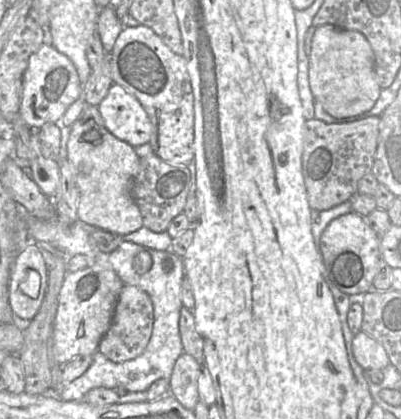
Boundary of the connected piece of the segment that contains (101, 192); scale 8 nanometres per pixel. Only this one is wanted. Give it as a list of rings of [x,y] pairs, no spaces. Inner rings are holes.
[[[85,105],[82,114],[71,126],[67,141],[67,159],[74,168],[79,190],[77,216],[80,221],[119,236],[135,232],[143,226],[140,210],[132,195],[132,182],[138,173],[140,159],[134,147],[107,130],[98,106]]]

